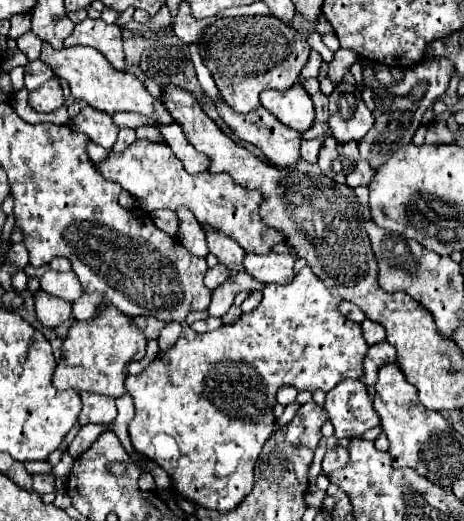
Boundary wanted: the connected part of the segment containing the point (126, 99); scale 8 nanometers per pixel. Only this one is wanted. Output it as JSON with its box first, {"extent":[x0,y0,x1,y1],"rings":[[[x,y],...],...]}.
{"extent":[40,42,174,124],"rings":[[[44,42],[40,60],[46,62],[58,78],[64,78],[68,82],[70,92],[78,102],[86,102],[88,106],[108,112],[108,114],[136,112],[136,114],[152,118],[158,124],[172,124],[174,122],[172,116],[164,110],[162,102],[158,98],[154,98],[134,74],[118,72],[116,68],[112,68],[112,64],[96,48],[74,46],[74,48],[54,50],[50,44]]]}

